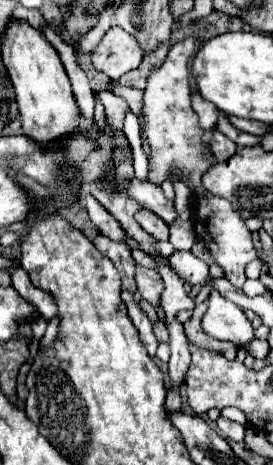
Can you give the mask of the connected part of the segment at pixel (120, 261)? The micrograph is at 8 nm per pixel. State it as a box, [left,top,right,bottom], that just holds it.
[93,234,136,292]

